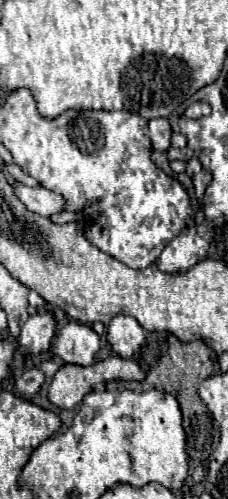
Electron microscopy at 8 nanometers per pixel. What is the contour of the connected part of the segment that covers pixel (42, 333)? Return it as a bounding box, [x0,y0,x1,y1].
[18,312,56,358]

